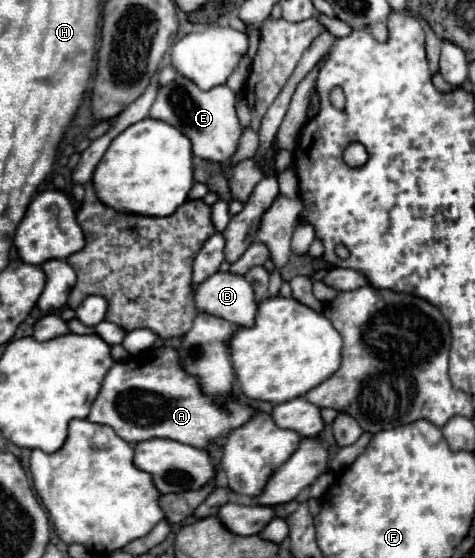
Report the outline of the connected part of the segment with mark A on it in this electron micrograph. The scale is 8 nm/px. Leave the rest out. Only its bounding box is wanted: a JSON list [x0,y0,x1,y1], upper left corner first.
[87,347,253,449]

